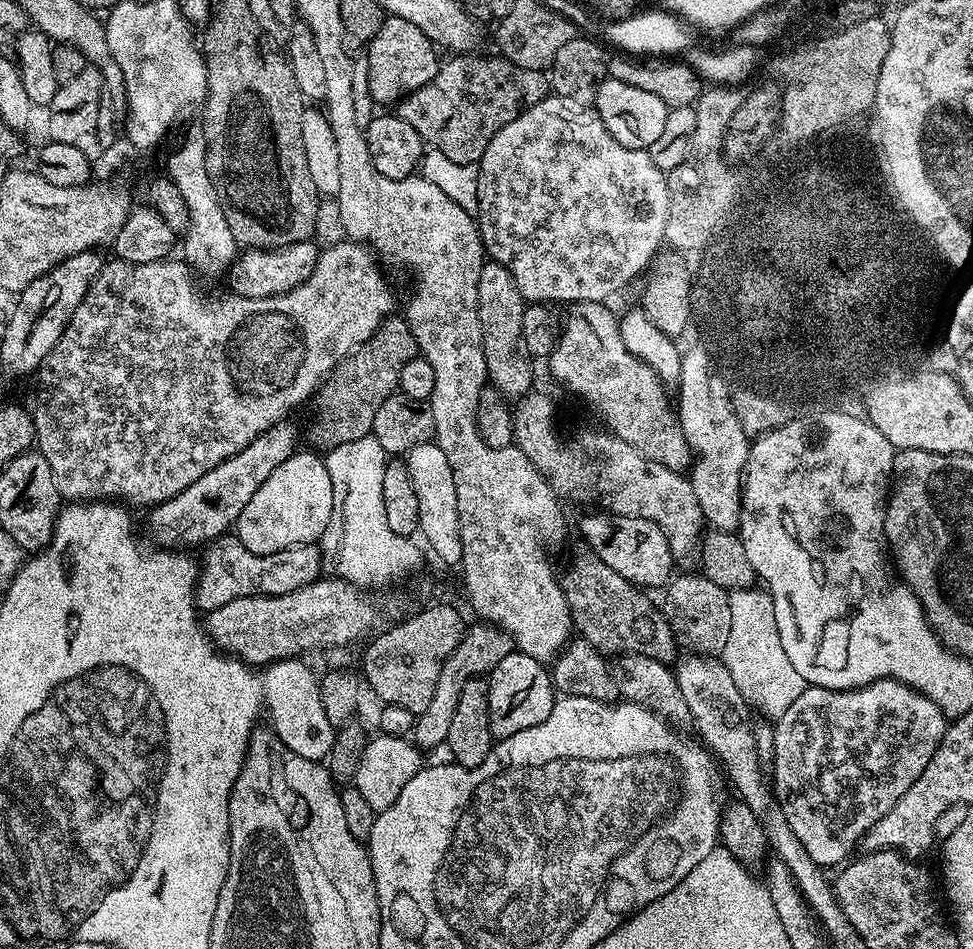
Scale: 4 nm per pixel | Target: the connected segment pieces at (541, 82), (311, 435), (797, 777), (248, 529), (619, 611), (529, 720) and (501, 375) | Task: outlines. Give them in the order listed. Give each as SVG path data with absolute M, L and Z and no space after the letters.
M456 54L445 59L440 69L434 74L426 86L414 90L395 105L394 115L402 118L402 122L410 122L414 130L424 139L429 149L446 154L459 160L461 164L476 164L490 146L490 138L502 130L514 118L518 118L525 108L534 106L549 95L550 85L543 71L535 68L523 68L499 55L480 56L481 54Z
M399 314L389 316L365 344L358 345L349 356L336 363L336 368L311 397L312 421L308 424L308 440L313 445L309 445L316 450L327 450L371 436L378 406L399 389L402 366L417 355L416 339L407 319Z
M876 680L873 684L865 684L863 688L843 690L808 686L802 694L798 695L798 698L794 699L794 702L791 702L786 712L775 721L774 758L770 765L770 788L775 793L782 814L786 814L786 822L790 822L790 830L794 830L798 842L802 842L806 854L810 854L810 858L814 858L814 862L818 862L822 866L843 865L853 855L851 852L858 848L863 841L864 835L896 805L898 798L902 798L902 794L906 794L906 790L910 790L910 786L914 786L914 782L922 774L922 770L926 770L926 762L930 762L930 758L934 758L934 750L938 750L945 731L946 717L941 708L930 697L924 696L900 680Z
M312 450L307 451L293 452L286 462L282 462L282 466L275 468L270 478L266 478L266 482L262 482L262 486L258 486L258 490L254 490L254 498L246 502L234 525L234 535L242 542L242 546L246 546L246 550L254 554L274 554L295 544L316 544L324 535L334 510L334 486L330 486L330 470L326 470L324 456Z
M583 550L572 560L568 573L563 573L562 584L572 608L575 631L591 648L601 654L616 652L630 656L645 656L671 665L677 659L678 641L672 633L668 617L651 600L647 591L630 583L618 570L612 570L602 558Z
M515 650L492 668L486 677L486 683L490 730L496 740L505 740L518 734L518 730L530 730L530 726L546 722L558 699L549 669L541 661Z
M495 262L485 263L482 274L478 278L478 318L482 330L482 346L486 358L486 370L491 387L496 388L509 401L516 402L527 392L533 391L532 365L533 361L522 351L521 336L523 334L523 314L526 307L524 295L518 290L510 270Z

